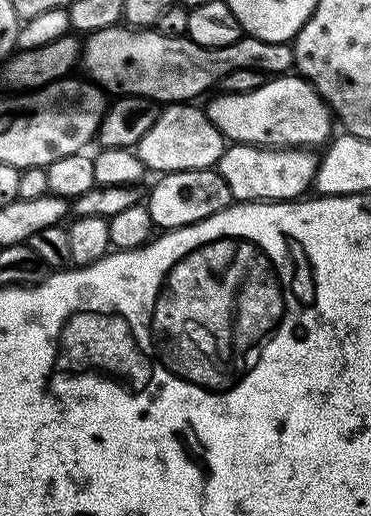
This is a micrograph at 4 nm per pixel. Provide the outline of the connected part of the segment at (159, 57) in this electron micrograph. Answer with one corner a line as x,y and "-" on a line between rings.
114,25
88,32
84,36
83,46
79,51
79,63
90,80
98,87
114,96
138,95
144,99
168,105
196,100
196,95
204,93
208,87
216,88
221,78
235,69
256,67
270,69
289,69
293,67
293,48
289,43
265,43
261,39
242,37
226,47
200,47
194,39
180,35
165,35
156,29
134,29
128,25

